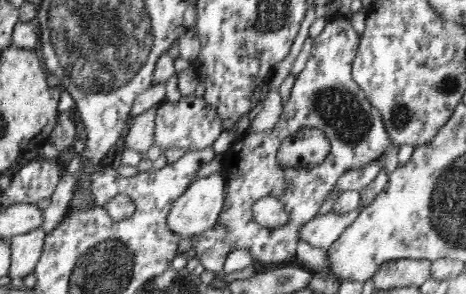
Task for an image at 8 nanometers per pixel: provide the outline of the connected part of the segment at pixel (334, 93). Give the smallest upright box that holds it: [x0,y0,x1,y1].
[193,16,391,276]

